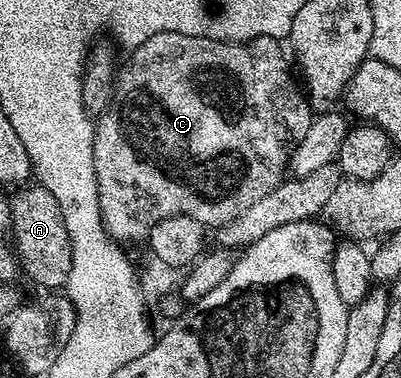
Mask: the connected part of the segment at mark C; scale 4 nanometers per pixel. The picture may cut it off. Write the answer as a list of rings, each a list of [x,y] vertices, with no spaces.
[[[160,33],[151,35],[142,45],[132,50],[130,57],[133,58],[130,59],[125,74],[123,74],[123,69],[116,82],[113,100],[110,101],[108,109],[96,120],[93,131],[93,158],[95,159],[95,179],[99,191],[101,218],[103,227],[114,241],[118,243],[148,242],[153,228],[163,219],[172,217],[195,219],[200,225],[206,227],[220,227],[229,224],[283,181],[290,168],[289,159],[292,151],[311,126],[315,113],[309,108],[306,94],[302,92],[299,85],[299,90],[297,90],[297,85],[293,82],[292,75],[289,74],[290,58],[287,53],[287,58],[285,58],[281,45],[282,42],[275,37],[252,37],[250,41],[236,42],[192,37],[182,33]]]

